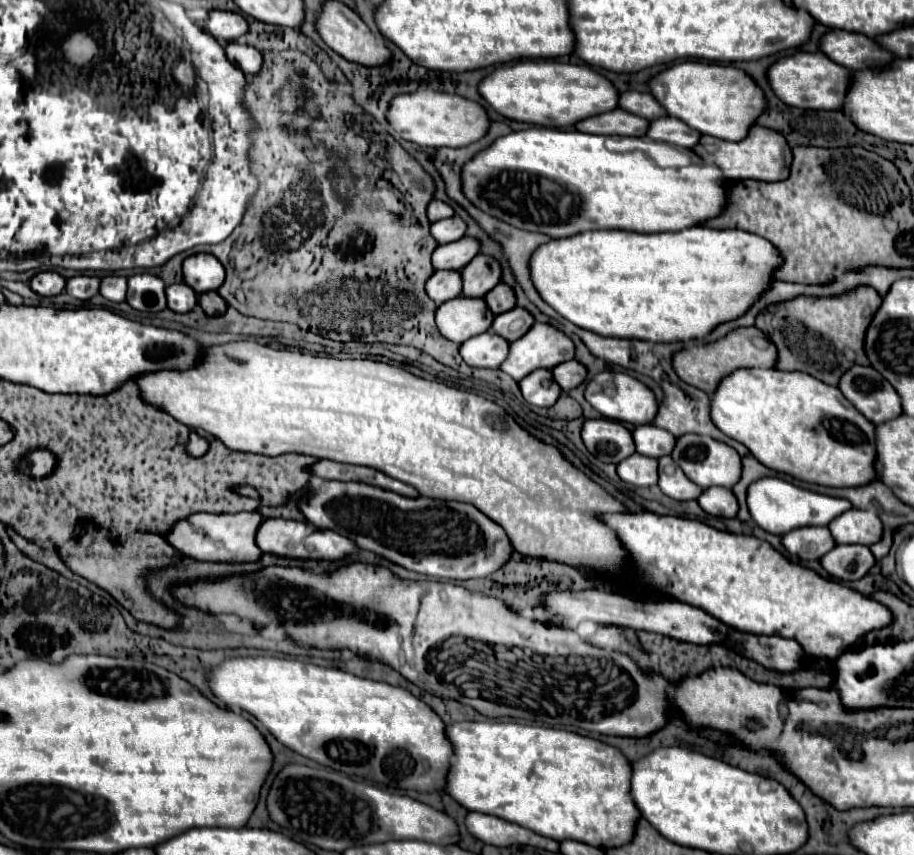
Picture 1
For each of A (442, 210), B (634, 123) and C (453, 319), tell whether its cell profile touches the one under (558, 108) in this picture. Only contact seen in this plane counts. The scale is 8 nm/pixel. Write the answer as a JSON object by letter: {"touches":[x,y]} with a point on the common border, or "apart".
{"A":"apart","B":{"touches":[595,115]},"C":"apart"}

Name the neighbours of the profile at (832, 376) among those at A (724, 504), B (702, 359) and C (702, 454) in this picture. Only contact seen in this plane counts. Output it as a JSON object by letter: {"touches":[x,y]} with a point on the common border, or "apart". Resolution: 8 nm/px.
{"A":"apart","B":{"touches":[771,341]},"C":"apart"}

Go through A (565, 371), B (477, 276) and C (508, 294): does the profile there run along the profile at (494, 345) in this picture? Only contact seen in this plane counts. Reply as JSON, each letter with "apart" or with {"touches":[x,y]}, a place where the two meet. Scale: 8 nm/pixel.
{"A":"apart","B":"apart","C":"apart"}

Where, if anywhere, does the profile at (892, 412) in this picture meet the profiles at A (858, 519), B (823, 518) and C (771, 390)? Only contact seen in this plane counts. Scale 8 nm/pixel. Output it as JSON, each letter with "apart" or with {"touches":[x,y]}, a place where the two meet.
{"A":"apart","B":"apart","C":{"touches":[855,406]}}

